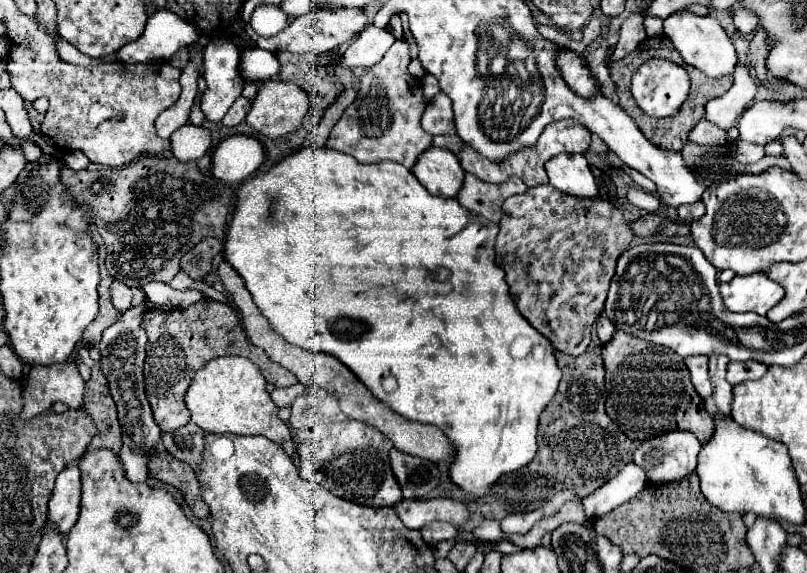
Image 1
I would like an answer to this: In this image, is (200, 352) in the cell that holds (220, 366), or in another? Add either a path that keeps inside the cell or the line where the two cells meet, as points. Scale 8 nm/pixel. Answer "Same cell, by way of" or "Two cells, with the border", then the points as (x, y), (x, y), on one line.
Two cells, with the border (187, 391), (195, 373), (207, 361), (215, 357), (244, 357), (252, 361), (260, 372)

